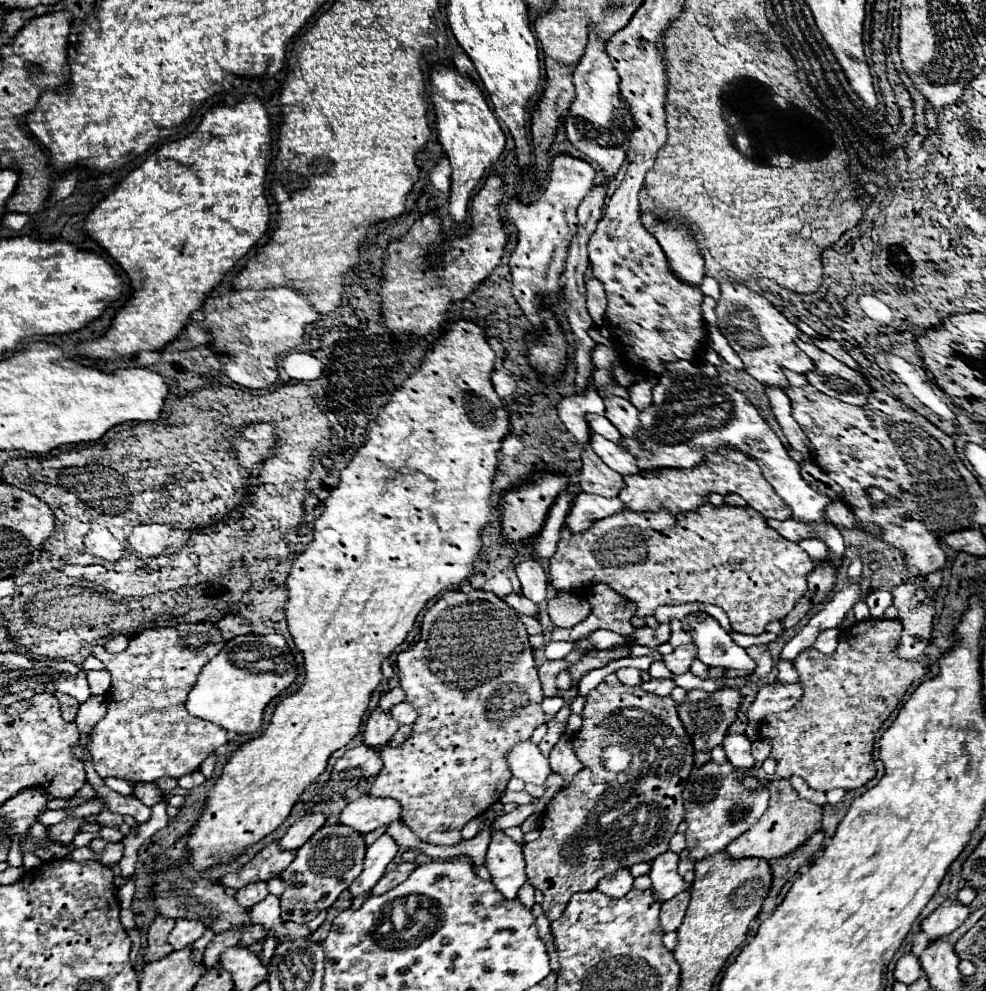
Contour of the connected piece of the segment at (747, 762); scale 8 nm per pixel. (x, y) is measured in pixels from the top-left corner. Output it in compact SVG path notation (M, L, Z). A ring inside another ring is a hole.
M729 734L723 740L723 750L727 754L727 760L739 768L739 770L749 770L755 766L755 758L751 756L751 740L747 736L739 734Z

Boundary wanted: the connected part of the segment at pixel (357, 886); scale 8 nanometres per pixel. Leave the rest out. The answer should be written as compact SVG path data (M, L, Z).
M383 834L375 844L371 844L367 848L361 878L357 878L357 882L353 882L353 886L349 886L351 898L357 898L361 894L367 894L375 886L375 882L385 874L387 864L395 858L397 850L399 850L399 846L387 834Z

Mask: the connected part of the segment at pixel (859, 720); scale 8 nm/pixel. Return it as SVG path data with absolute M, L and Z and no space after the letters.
M863 620L843 630L839 636L837 650L833 654L821 654L815 648L803 650L795 658L795 670L799 674L799 682L803 688L801 700L787 712L773 714L759 724L757 736L771 744L771 758L777 760L777 776L803 778L813 790L827 792L831 788L853 790L865 786L875 776L873 762L873 742L881 724L889 718L889 714L899 706L901 698L915 680L921 680L927 674L927 666L921 662L901 660L895 654L895 646L901 638L901 622L899 620Z

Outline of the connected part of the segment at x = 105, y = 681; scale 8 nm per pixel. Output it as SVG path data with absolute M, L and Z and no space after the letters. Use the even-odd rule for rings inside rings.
M89 670L87 672L87 680L91 686L93 694L105 694L111 686L111 674L107 670Z

